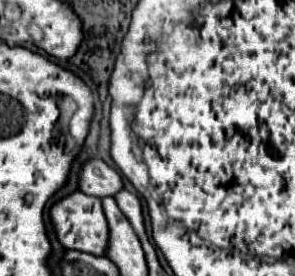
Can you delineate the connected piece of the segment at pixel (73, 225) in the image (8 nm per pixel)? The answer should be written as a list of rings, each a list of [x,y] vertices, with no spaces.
[[[74,191],[52,205],[50,219],[52,219],[52,227],[58,241],[66,249],[78,249],[92,255],[102,255],[102,249],[106,249],[108,225],[106,225],[106,217],[102,213],[102,205],[98,197],[90,197],[82,191]]]

